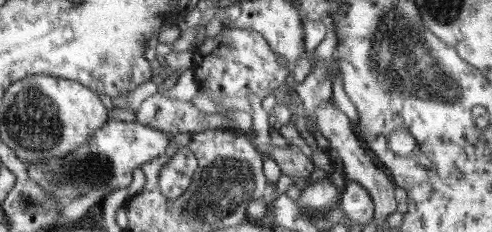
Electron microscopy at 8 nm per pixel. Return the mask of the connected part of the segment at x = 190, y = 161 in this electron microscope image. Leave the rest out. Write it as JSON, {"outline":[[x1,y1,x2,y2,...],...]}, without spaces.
{"outline":[[179,147,176,155,167,161,158,176,158,190,165,201,174,201,184,194,191,184,193,173,198,167,197,157,187,147]]}

